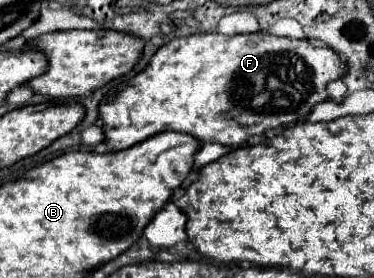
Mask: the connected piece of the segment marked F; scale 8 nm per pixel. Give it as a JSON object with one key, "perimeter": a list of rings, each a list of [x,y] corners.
{"perimeter":[[[205,33],[205,35],[189,35],[189,37],[181,37],[181,39],[171,39],[169,43],[163,45],[163,49],[157,49],[153,55],[153,61],[141,71],[137,73],[133,79],[129,79],[129,85],[125,85],[119,93],[111,95],[105,103],[99,105],[99,119],[103,121],[103,143],[107,143],[107,147],[111,151],[119,151],[119,149],[129,149],[131,145],[145,141],[161,131],[179,131],[179,133],[187,133],[191,137],[195,137],[201,143],[221,143],[225,147],[237,147],[239,143],[247,141],[249,135],[263,135],[269,129],[275,129],[279,125],[293,125],[293,123],[301,123],[305,121],[305,115],[311,111],[311,107],[315,103],[321,103],[327,99],[325,95],[325,85],[329,81],[339,79],[345,73],[345,63],[337,57],[335,51],[331,51],[325,45],[317,45],[317,43],[309,43],[305,39],[291,39],[291,37],[277,37],[277,35],[265,35],[263,33],[251,33],[251,35],[221,35],[221,33]]]}

